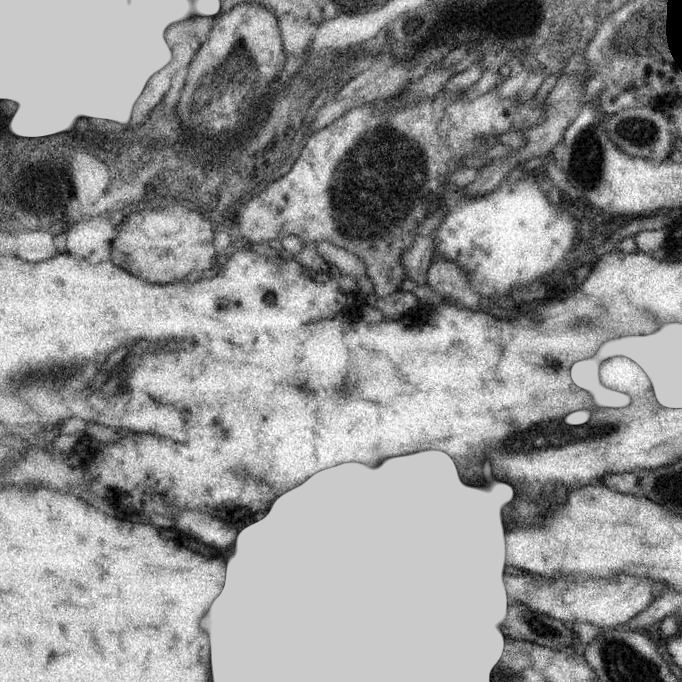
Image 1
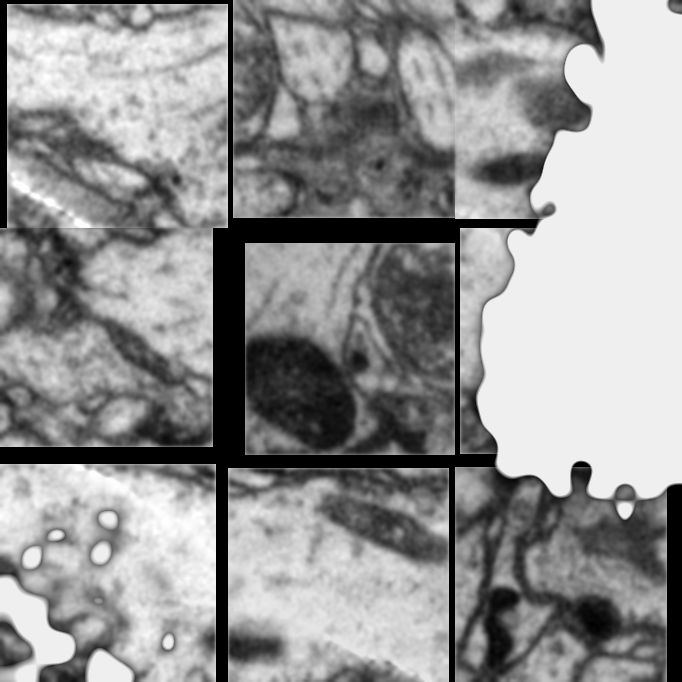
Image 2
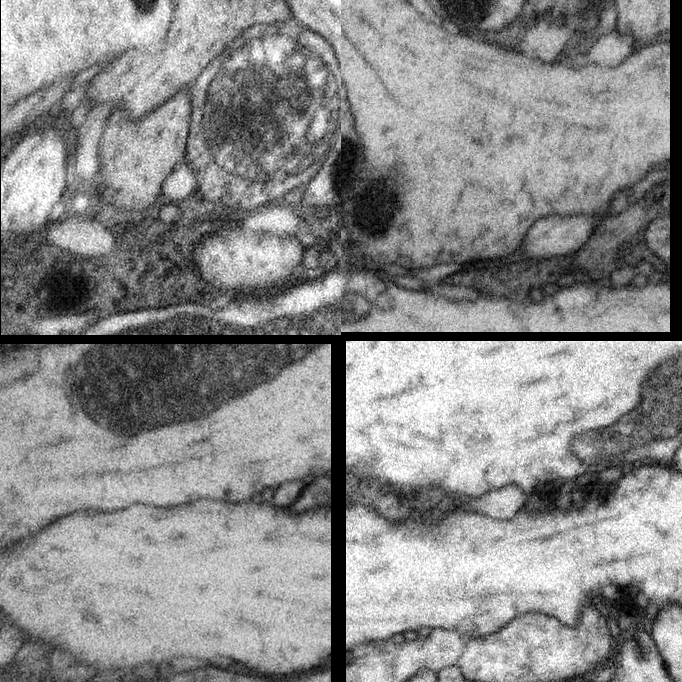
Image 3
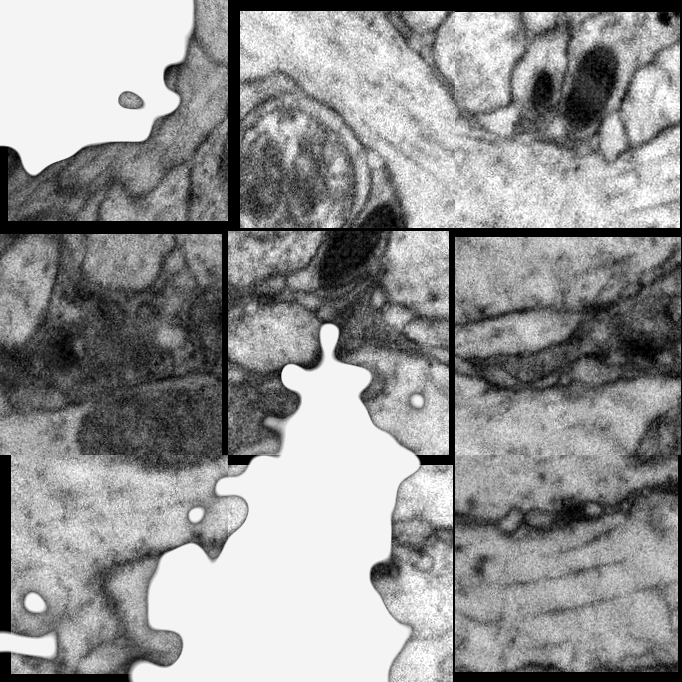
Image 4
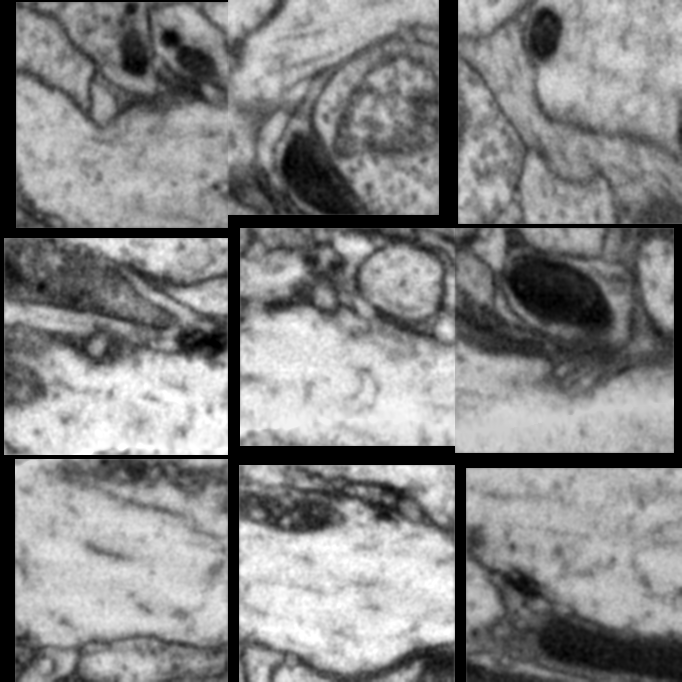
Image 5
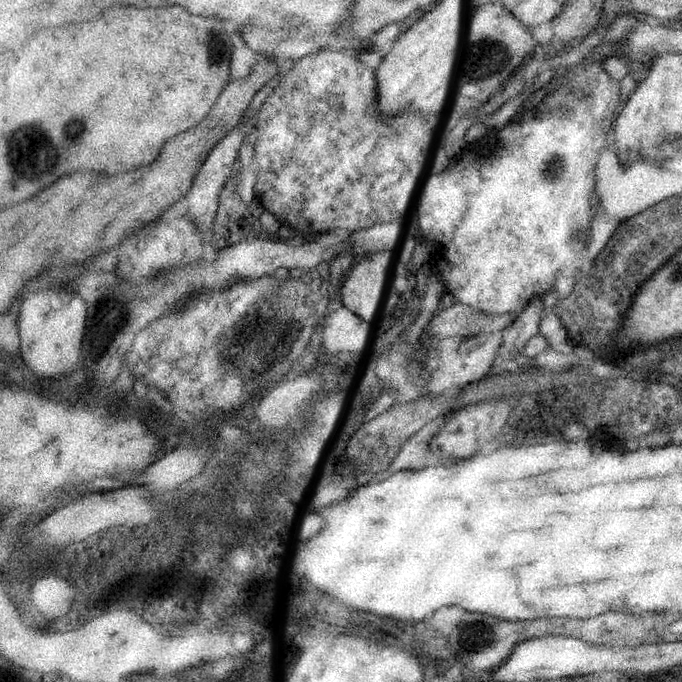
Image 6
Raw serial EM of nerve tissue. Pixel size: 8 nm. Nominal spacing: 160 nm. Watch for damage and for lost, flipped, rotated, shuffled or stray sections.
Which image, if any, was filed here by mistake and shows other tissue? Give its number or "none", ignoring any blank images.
none

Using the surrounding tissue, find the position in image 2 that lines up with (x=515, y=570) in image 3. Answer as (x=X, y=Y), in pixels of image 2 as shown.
(x=615, y=529)

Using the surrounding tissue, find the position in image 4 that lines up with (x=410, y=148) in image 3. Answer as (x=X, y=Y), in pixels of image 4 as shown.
(x=440, y=219)

